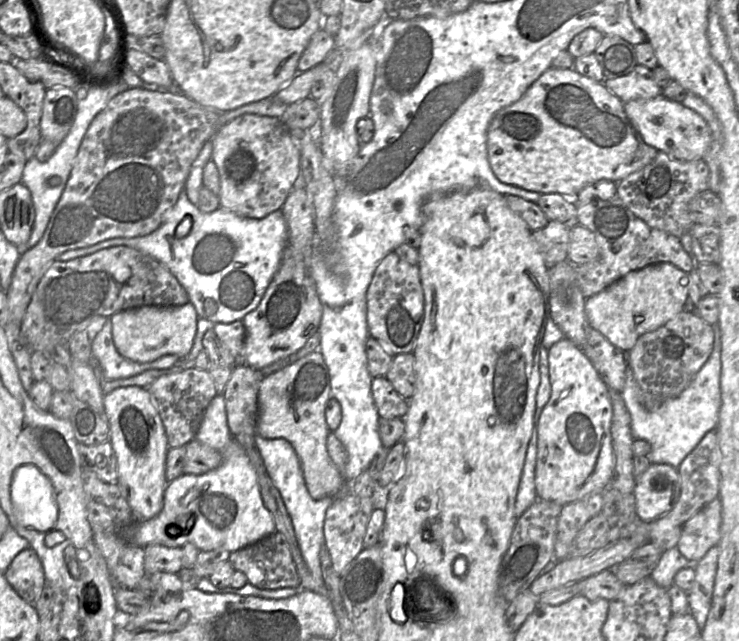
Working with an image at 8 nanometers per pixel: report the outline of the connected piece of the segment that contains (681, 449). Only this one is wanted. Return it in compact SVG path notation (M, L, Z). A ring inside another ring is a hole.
M718 323L712 326L714 345L706 363L678 397L667 400L655 411L647 411L640 404L638 384L633 369L627 362L629 352L624 352L626 379L621 395L631 417L631 432L634 439L645 440L651 446L651 451L645 456L652 464L669 464L678 469L704 435L717 427L721 407L721 332Z

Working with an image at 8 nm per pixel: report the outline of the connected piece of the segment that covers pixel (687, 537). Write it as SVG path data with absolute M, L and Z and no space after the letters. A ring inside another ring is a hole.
M715 498L682 527L677 548L688 560L698 562L721 539L722 504Z

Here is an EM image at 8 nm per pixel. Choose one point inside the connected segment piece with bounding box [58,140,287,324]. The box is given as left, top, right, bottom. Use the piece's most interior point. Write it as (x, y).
(225, 262)

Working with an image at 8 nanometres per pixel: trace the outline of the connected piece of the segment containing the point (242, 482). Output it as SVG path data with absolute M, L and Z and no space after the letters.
M217 394L206 408L195 439L219 451L223 457L221 465L200 475L183 474L169 483L164 493L162 511L152 519L137 520L123 532L128 545L137 545L143 548L151 544L183 547L189 542L193 543L200 551L225 549L234 552L254 544L276 531L273 515L264 505L255 468L245 449L230 432L223 394Z

